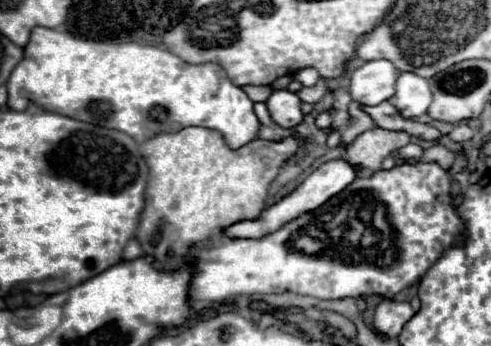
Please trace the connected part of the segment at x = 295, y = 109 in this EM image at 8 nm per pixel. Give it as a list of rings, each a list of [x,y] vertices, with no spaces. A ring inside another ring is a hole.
[[[275,90],[267,100],[267,108],[271,112],[273,122],[281,128],[291,130],[303,122],[301,100],[297,94],[293,94],[289,90]]]

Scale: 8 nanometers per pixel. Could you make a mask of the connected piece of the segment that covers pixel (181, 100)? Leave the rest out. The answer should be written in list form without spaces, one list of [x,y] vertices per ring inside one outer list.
[[[51,28],[33,30],[25,48],[25,60],[21,60],[11,72],[7,88],[7,104],[17,112],[25,110],[29,104],[35,104],[45,112],[57,112],[81,122],[127,132],[139,144],[151,136],[157,136],[159,132],[179,132],[179,128],[203,126],[223,134],[229,148],[241,148],[243,144],[255,140],[261,128],[249,96],[243,92],[243,88],[231,84],[223,68],[217,64],[193,66],[179,60],[179,56],[155,46],[143,46],[135,42],[117,44],[105,40],[81,40],[69,32]]]

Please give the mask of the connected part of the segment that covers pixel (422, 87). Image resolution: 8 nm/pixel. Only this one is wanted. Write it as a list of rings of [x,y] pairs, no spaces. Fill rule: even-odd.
[[[401,72],[395,84],[393,100],[395,100],[395,108],[403,118],[417,118],[425,114],[431,104],[429,80],[413,72]]]

